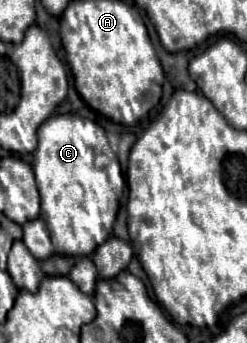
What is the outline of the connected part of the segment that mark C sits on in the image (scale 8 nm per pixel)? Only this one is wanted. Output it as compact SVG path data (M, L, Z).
M78 114L53 115L38 128L38 144L32 168L42 198L40 218L50 230L51 241L58 254L90 256L111 235L119 210L119 201L126 188L126 180L116 154L112 152L106 132L94 120Z

